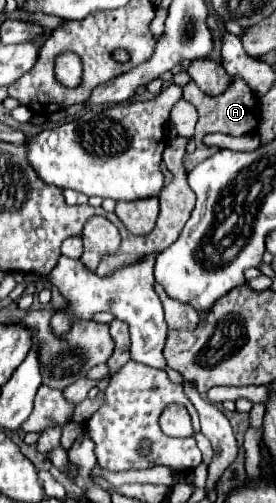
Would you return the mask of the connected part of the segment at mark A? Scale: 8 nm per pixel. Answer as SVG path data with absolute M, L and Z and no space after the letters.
M236 78L234 84L220 96L208 96L204 94L194 82L188 82L184 86L184 100L188 100L190 104L194 104L198 108L198 124L196 124L196 134L194 134L194 142L196 142L196 152L194 154L186 154L184 156L184 168L190 172L196 164L200 164L202 160L206 160L208 156L212 156L216 152L214 146L206 146L202 142L202 138L206 134L212 132L222 132L222 134L232 134L232 136L242 136L242 134L250 134L258 130L260 124L260 102L258 98L252 94L252 90L244 84L242 78Z

